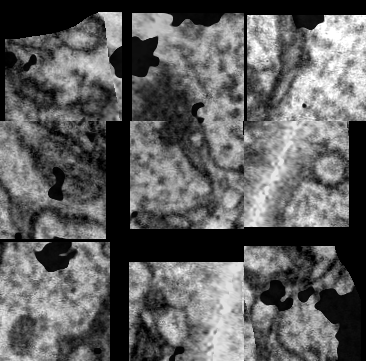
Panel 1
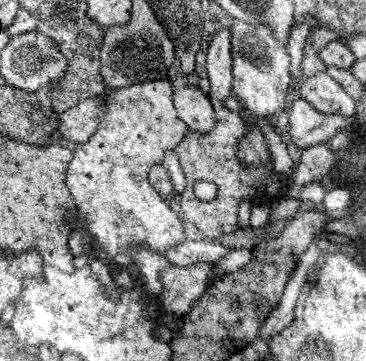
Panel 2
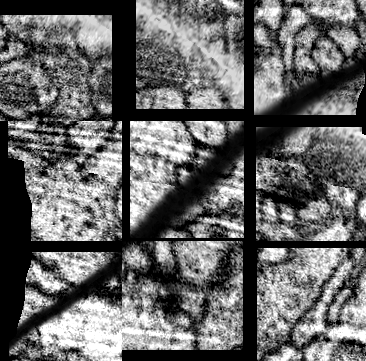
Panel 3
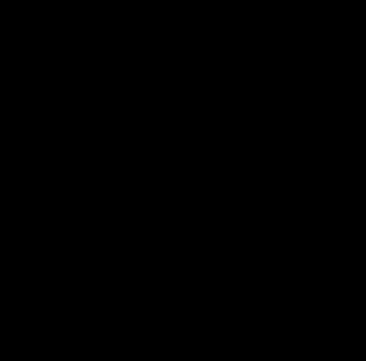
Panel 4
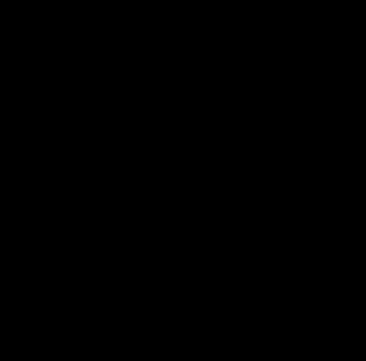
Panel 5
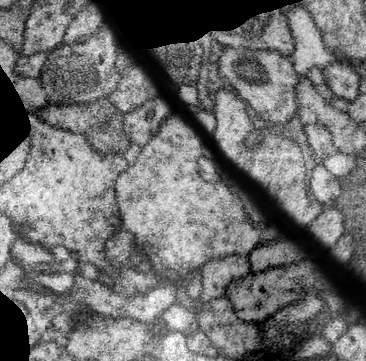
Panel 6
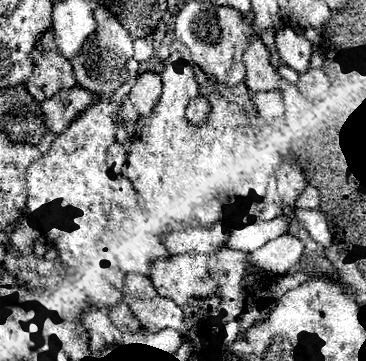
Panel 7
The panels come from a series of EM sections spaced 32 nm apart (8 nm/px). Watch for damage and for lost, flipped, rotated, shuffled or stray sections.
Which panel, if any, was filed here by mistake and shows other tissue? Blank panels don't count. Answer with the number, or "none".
1

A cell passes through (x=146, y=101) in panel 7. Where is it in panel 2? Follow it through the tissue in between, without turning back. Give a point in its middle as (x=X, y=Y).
(x=194, y=108)

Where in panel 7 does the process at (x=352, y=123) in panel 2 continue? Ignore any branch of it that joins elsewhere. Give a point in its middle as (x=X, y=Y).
(x=271, y=110)

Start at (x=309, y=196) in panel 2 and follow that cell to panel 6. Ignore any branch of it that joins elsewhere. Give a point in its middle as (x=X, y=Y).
(x=325, y=231)

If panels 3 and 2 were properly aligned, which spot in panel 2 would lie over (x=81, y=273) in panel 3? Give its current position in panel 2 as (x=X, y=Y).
(x=33, y=239)

